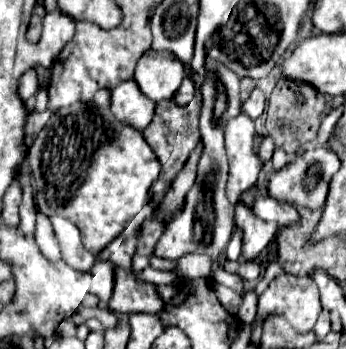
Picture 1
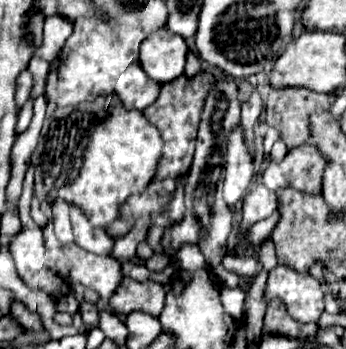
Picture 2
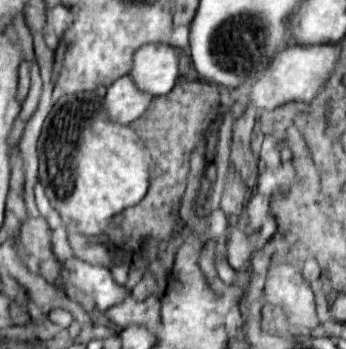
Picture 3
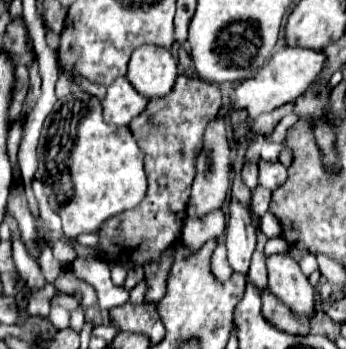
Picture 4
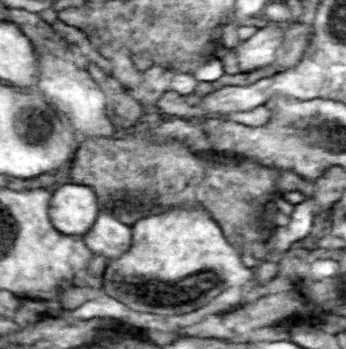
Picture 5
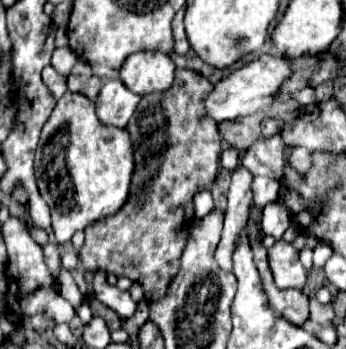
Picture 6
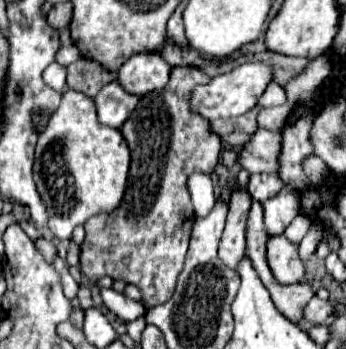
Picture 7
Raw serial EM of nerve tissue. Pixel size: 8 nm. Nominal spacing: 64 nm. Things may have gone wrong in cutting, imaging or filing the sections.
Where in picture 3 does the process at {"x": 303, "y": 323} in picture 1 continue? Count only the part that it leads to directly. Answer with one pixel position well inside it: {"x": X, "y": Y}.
{"x": 287, "y": 288}

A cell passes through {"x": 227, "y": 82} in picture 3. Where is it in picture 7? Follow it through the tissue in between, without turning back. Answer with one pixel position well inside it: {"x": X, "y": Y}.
{"x": 229, "y": 10}

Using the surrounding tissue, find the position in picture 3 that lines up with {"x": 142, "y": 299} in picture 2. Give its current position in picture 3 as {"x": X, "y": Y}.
{"x": 138, "y": 311}

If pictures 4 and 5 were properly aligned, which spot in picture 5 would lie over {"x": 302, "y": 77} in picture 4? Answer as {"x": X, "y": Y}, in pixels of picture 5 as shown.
{"x": 61, "y": 58}

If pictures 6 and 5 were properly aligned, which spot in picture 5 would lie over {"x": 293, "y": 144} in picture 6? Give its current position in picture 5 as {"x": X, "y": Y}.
{"x": 129, "y": 59}

